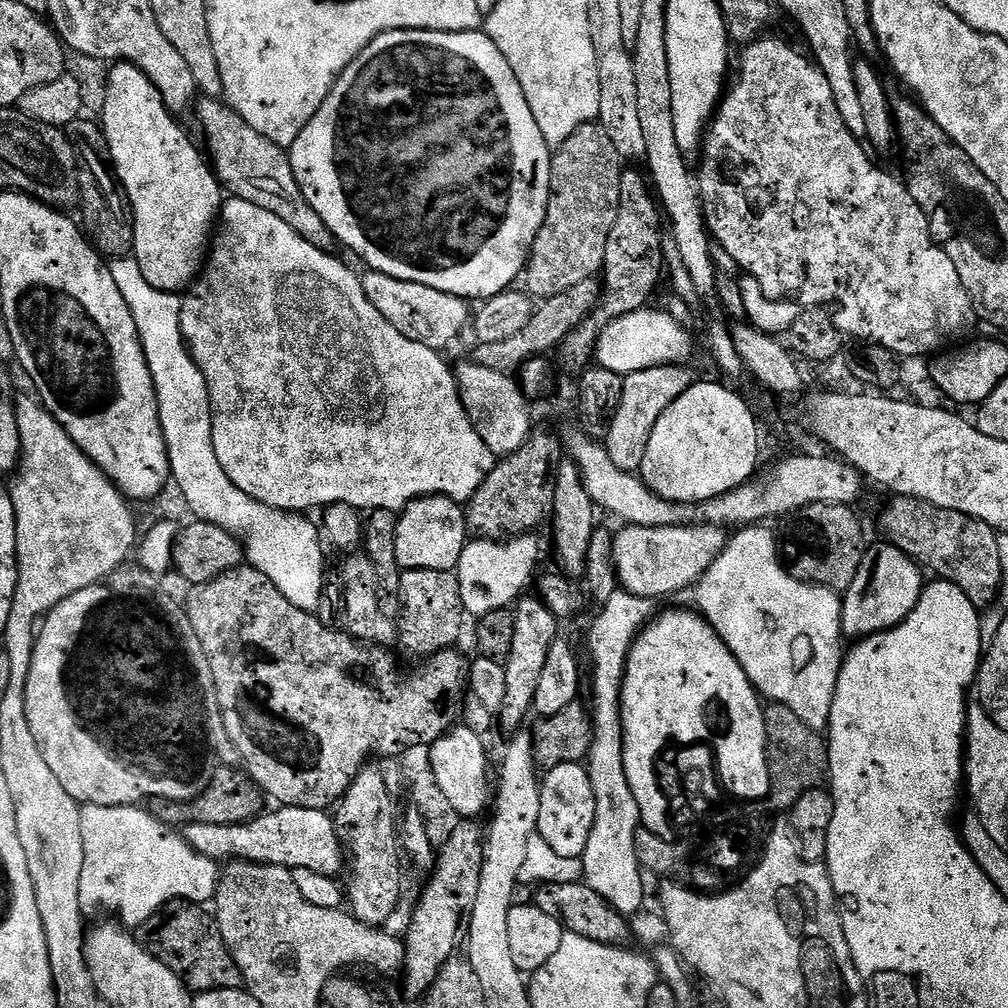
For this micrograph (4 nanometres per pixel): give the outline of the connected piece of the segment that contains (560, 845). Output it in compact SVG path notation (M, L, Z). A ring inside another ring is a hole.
M583 763L559 764L547 769L540 785L540 809L537 833L563 858L583 857L590 842L590 830L596 821L596 795Z

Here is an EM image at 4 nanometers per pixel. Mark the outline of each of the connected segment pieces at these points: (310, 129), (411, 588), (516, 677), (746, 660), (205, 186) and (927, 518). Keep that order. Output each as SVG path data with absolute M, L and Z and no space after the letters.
M484 30L475 32L383 32L381 36L370 41L362 50L362 54L358 54L358 58L354 58L354 62L350 62L348 69L336 79L336 85L330 90L326 102L322 102L318 114L314 114L314 118L310 118L310 122L304 127L302 134L298 134L298 138L292 143L290 149L294 178L306 198L306 202L318 214L318 218L322 218L324 225L332 231L333 237L339 243L341 240L350 251L357 252L368 263L367 267L371 271L381 272L390 278L430 286L434 290L442 290L446 294L461 297L469 302L483 302L491 300L493 296L501 296L515 285L512 284L515 280L517 283L521 279L528 262L528 253L534 246L534 238L546 218L548 199L552 197L552 158L550 145L546 142L546 138L542 138L542 130L538 130L538 122L534 122L530 102L526 102L526 94L522 94L522 86L518 82L514 70L510 70L510 62L506 62L502 50L498 50L498 46L494 46L494 42Z
M405 571L400 577L400 644L412 656L439 657L460 640L460 627L466 621L460 583L455 571Z
M525 594L516 601L514 611L514 646L510 646L510 654L504 664L506 670L506 702L498 713L498 724L515 733L521 727L524 715L532 708L532 699L538 690L538 678L542 678L542 666L546 666L546 654L550 646L561 635L561 625L543 600L536 594Z
M744 526L739 529L740 532L724 549L715 553L712 565L709 566L707 572L699 577L696 588L696 604L699 615L703 616L713 628L716 629L716 635L719 636L721 642L725 644L732 657L739 662L742 670L749 683L756 689L757 693L765 701L773 700L776 706L787 710L791 715L795 716L799 723L804 724L809 732L813 734L823 733L828 726L830 718L830 710L834 702L834 690L836 683L840 677L840 665L842 663L842 651L838 644L840 639L840 606L841 597L837 593L832 592L829 588L819 588L816 584L807 584L804 580L794 578L787 567L782 563L782 553L778 543L777 533L771 532L768 526Z
M123 62L113 63L111 68L108 85L104 88L104 109L98 120L108 143L111 167L130 209L132 252L142 270L142 278L146 278L150 286L159 292L180 294L201 275L210 233L222 207L222 185L201 149L199 152L191 138L176 125L177 117L164 105L162 94L148 76Z
M896 498L893 501L884 512L884 532L892 539L889 541L915 560L921 569L932 571L944 582L958 586L977 609L984 610L987 604L994 603L1000 583L1006 580L1002 574L1002 558L998 554L1000 536L996 529L961 512L936 508L921 500Z

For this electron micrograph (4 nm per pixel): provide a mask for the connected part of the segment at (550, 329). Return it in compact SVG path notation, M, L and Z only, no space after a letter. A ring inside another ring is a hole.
M596 278L578 282L578 286L570 286L570 290L562 290L562 294L554 294L554 298L543 301L533 311L530 322L526 322L526 326L522 326L518 334L513 334L511 338L502 338L502 342L480 344L474 356L475 363L482 365L486 370L507 374L519 373L528 360L547 357L549 355L547 352L555 353L563 340L599 309L601 299L602 284Z

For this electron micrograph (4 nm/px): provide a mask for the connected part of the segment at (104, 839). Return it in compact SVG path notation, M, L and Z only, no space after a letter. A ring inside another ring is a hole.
M85 804L82 819L84 869L80 883L81 908L104 907L108 912L120 915L121 925L139 926L171 900L190 900L204 906L215 897L222 875L221 865L198 854L179 831L163 824L143 807L111 808Z

